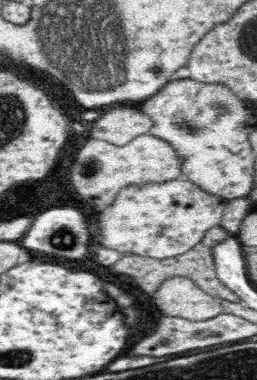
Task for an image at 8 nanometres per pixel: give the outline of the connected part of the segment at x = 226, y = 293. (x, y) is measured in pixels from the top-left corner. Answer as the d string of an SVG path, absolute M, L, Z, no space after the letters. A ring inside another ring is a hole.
M216 226L207 230L207 232L203 234L201 242L195 244L191 250L187 250L187 252L184 252L182 255L158 259L135 254L125 254L111 266L111 270L117 272L117 274L131 276L131 278L133 278L145 292L151 292L151 294L156 290L159 290L159 287L163 285L168 278L185 277L191 279L193 283L201 287L201 290L204 290L207 294L210 294L218 300L223 299L229 302L239 303L241 302L239 296L237 296L237 294L230 288L227 288L217 276L214 260L211 256L211 248L213 248L213 244L217 244L217 242L221 242L221 240L225 240L225 238L229 238L229 236L232 235L234 234L225 230L223 227Z

